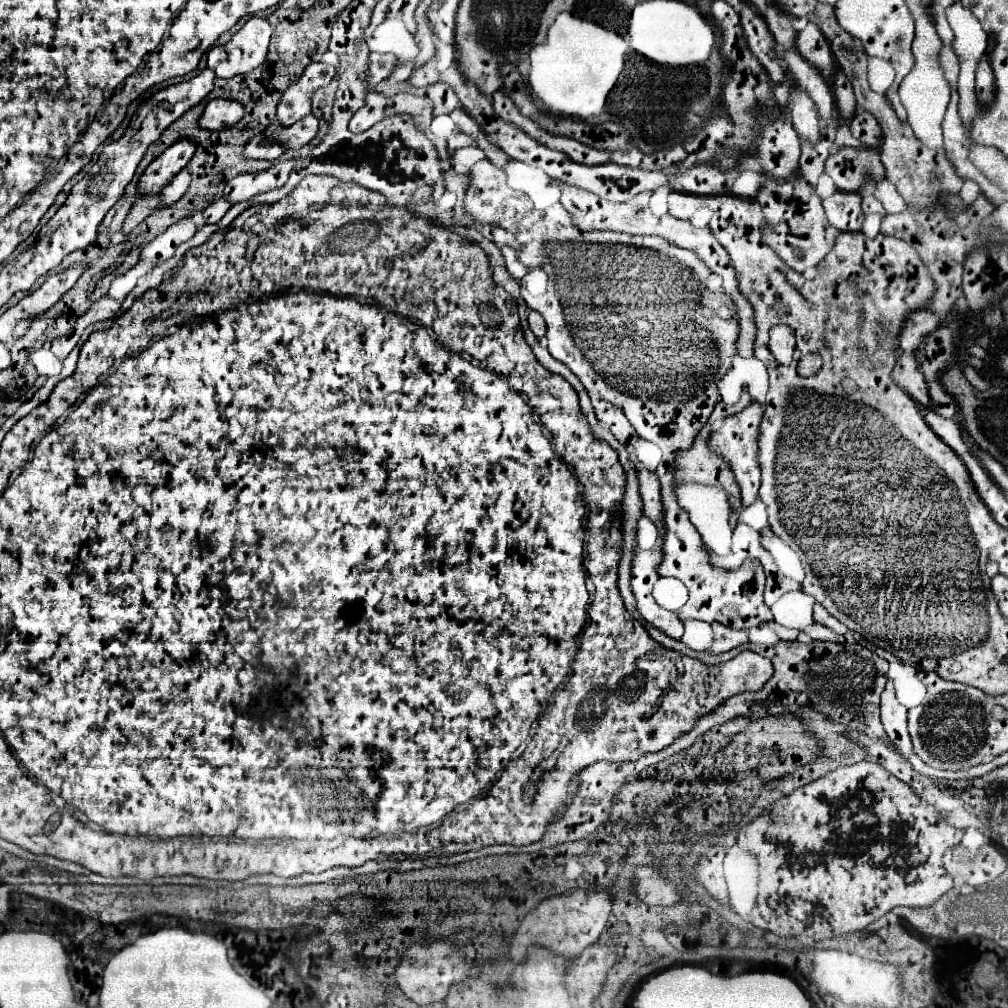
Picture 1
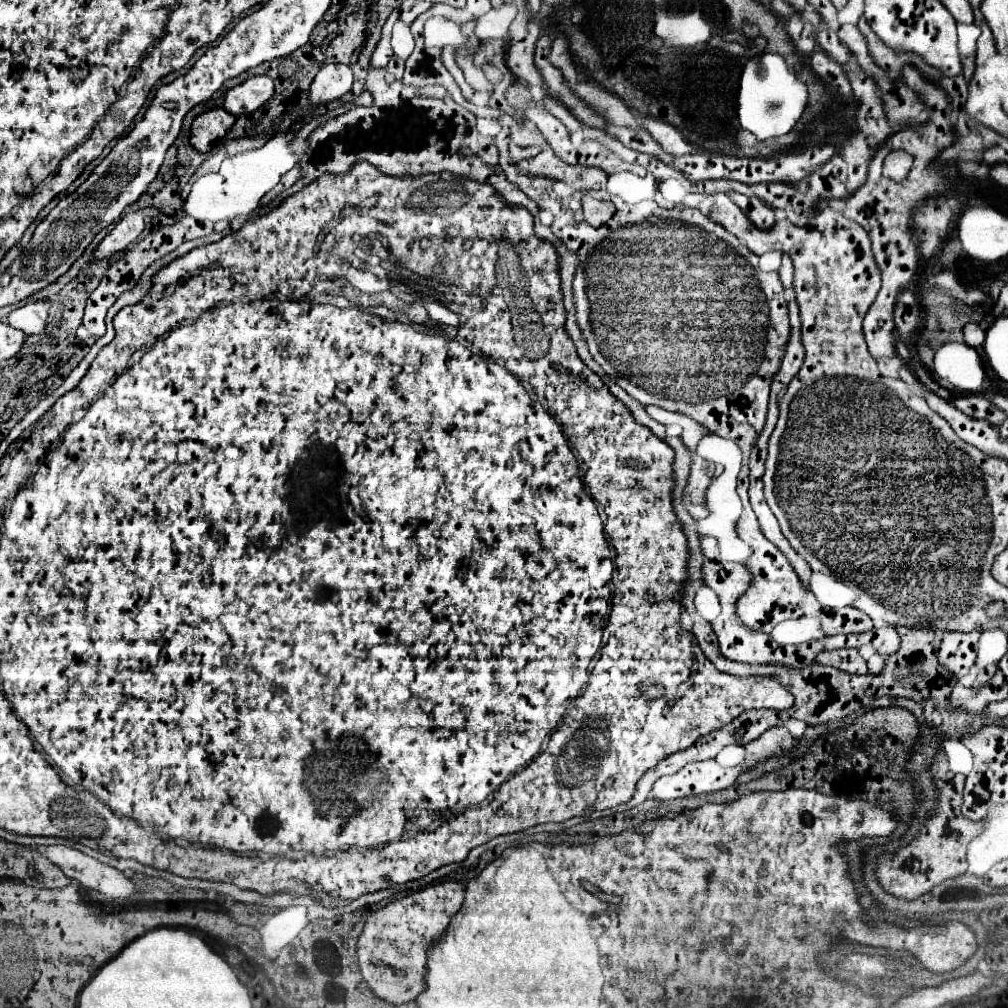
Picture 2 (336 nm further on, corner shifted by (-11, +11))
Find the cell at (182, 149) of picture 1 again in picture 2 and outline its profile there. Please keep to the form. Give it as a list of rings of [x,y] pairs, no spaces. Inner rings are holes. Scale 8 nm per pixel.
[[[210,109],[198,115],[190,129],[190,143],[200,153],[210,153],[234,125],[236,117],[224,109]]]

